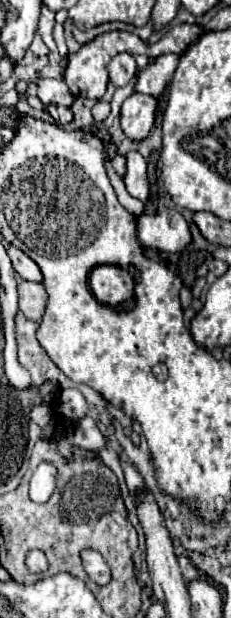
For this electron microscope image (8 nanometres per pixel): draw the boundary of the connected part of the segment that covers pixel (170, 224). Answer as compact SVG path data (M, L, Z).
M166 208L154 216L138 216L138 240L144 248L180 252L192 236L184 216L174 208Z

